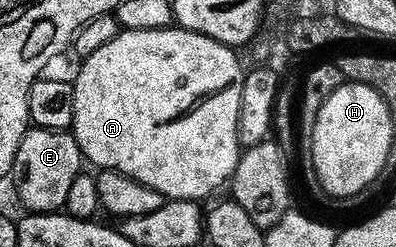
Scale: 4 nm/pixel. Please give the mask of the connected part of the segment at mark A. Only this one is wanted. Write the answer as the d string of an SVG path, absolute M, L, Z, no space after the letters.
M178 26L157 29L129 29L120 30L101 50L93 50L93 54L82 57L79 73L73 76L73 122L70 131L75 137L84 161L96 164L96 169L120 172L132 176L137 182L157 190L167 200L194 200L202 201L202 196L215 192L219 187L226 185L235 174L235 167L241 155L239 143L239 111L241 90L245 68L239 65L240 53L227 44L217 42L205 34L190 32Z

